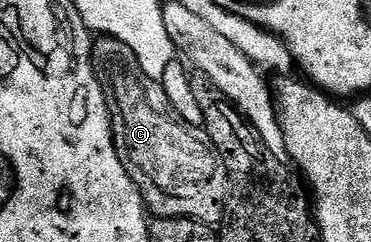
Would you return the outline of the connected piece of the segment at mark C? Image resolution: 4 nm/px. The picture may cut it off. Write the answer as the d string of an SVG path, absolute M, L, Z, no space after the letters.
M100 35L91 46L91 60L99 74L99 82L107 95L107 105L111 111L111 129L115 135L115 149L121 158L121 166L129 174L129 178L137 186L143 196L143 203L156 217L168 216L181 218L188 216L190 220L199 220L202 224L218 225L223 218L223 207L228 197L229 183L226 162L223 155L202 127L185 122L181 114L169 102L169 94L165 94L162 83L151 80L141 70L133 50L112 36Z

